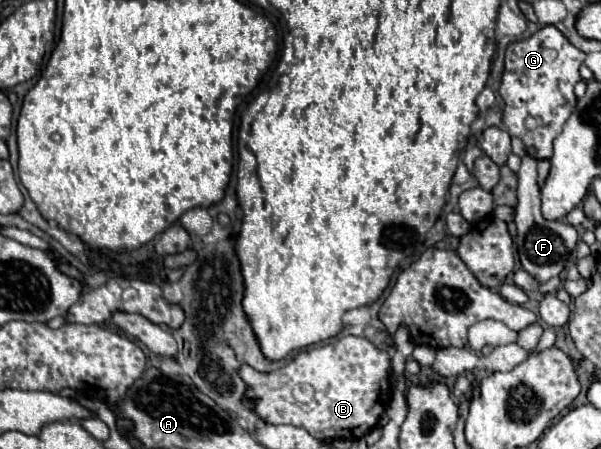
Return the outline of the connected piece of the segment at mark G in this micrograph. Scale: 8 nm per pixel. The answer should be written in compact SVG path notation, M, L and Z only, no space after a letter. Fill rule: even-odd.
M545 25L529 39L507 47L505 73L499 87L499 95L505 101L501 127L511 137L519 137L531 157L549 159L553 155L553 139L561 133L577 105L573 87L581 81L579 67L583 61L585 53L573 47L555 25Z

